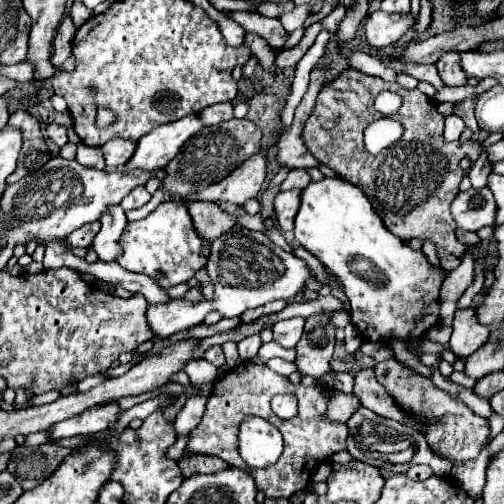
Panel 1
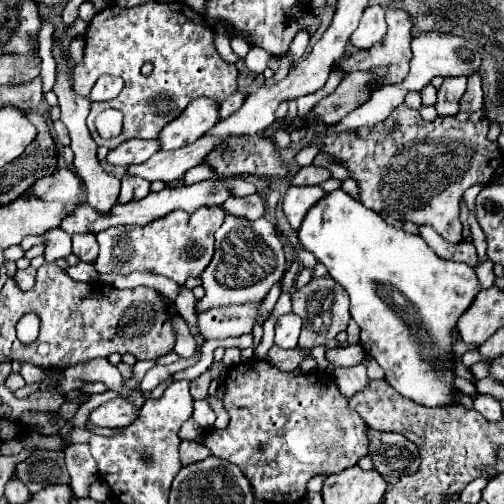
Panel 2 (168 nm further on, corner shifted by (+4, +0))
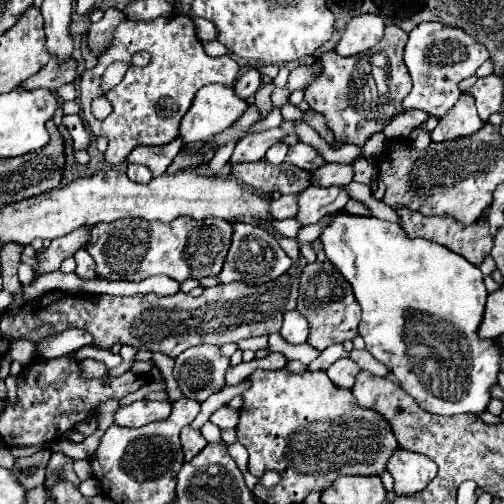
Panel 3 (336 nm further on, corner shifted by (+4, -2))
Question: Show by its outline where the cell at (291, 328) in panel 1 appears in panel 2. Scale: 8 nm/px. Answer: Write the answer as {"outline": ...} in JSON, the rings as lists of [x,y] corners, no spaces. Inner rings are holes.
{"outline":[[[286,313],[276,319],[276,339],[274,343],[282,349],[294,349],[298,347],[298,335],[300,335],[302,321],[296,317],[296,313]]]}

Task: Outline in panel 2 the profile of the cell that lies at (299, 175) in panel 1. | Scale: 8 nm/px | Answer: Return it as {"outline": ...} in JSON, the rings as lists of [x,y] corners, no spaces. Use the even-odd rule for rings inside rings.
{"outline":[[[302,167],[294,177],[292,177],[292,183],[294,185],[320,185],[322,181],[330,179],[332,175],[328,173],[328,169],[324,167]]]}

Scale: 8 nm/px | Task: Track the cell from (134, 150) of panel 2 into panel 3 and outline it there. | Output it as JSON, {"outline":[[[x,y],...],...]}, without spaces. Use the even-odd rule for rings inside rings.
{"outline":[[[174,139],[172,143],[166,143],[164,147],[136,147],[126,163],[140,163],[140,165],[148,165],[148,169],[152,171],[152,175],[162,175],[166,171],[166,167],[172,163],[172,159],[178,155],[178,151],[182,149],[182,141]]]}

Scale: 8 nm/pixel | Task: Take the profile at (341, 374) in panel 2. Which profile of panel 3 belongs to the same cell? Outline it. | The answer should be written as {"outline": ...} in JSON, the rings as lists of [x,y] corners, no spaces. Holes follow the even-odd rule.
{"outline":[[[338,359],[336,363],[332,363],[326,371],[326,375],[332,379],[332,383],[336,383],[342,389],[352,389],[356,375],[358,375],[358,365],[352,359]]]}

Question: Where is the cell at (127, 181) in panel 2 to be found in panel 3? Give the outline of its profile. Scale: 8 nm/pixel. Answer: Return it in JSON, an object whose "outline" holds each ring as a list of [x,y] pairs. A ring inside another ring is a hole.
{"outline":[[[128,165],[126,173],[128,173],[128,179],[132,179],[136,183],[148,183],[152,179],[150,169],[144,165]]]}

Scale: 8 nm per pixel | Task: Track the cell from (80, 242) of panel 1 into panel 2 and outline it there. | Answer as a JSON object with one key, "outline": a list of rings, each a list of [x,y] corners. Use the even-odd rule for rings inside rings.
{"outline":[[[92,233],[72,237],[72,253],[76,257],[80,257],[80,261],[84,261],[84,263],[94,263],[96,255],[98,255],[96,237]]]}

